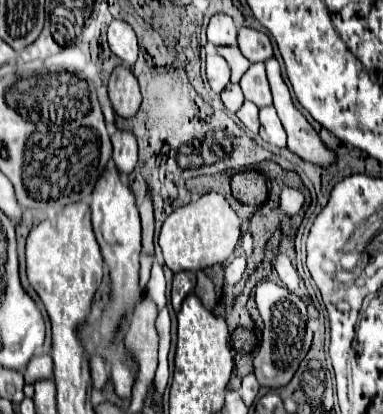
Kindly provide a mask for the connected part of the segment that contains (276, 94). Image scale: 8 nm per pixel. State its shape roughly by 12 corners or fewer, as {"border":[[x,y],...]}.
{"border":[[276,59],[266,61],[274,107],[288,149],[306,163],[332,167],[336,153],[294,107]]}

